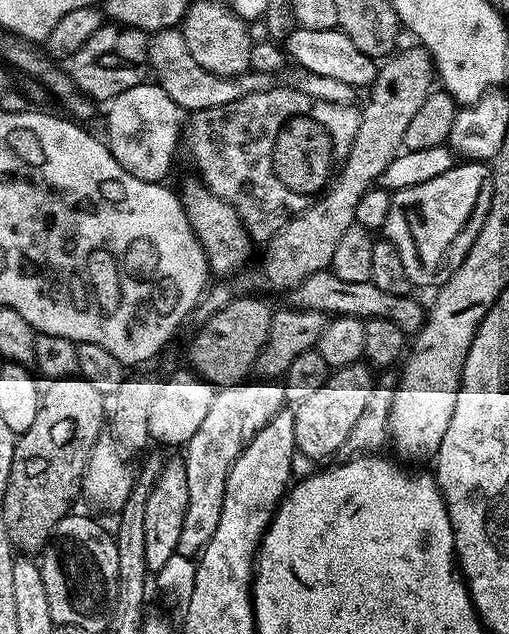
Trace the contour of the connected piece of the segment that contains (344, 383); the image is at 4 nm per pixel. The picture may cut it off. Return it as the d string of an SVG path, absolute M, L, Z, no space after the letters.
M367 363L347 364L345 368L335 369L327 382L315 394L307 396L294 408L294 442L301 457L309 456L320 460L323 456L336 456L342 442L350 438L350 429L358 422L362 409L374 391L373 369Z

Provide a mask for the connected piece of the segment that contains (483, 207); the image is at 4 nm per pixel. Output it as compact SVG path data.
M457 162L446 174L418 186L392 192L390 214L386 214L383 235L406 265L406 274L417 289L439 289L462 266L478 230L486 222L492 201L493 169L484 162Z

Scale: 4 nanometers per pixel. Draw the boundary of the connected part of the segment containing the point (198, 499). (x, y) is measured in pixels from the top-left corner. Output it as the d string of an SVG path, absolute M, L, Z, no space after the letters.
M252 378L217 391L202 426L198 426L198 434L188 440L188 453L182 456L186 466L188 505L182 522L182 535L178 537L177 557L199 557L208 545L214 530L218 530L218 518L222 518L222 498L230 466L234 466L250 438L270 422L272 413L279 412L285 404L283 383L272 378Z

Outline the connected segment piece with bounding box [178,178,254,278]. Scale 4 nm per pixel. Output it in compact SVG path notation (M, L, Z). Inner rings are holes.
M193 178L185 182L181 188L178 188L180 205L184 208L186 218L192 227L192 233L198 238L202 250L208 259L208 267L217 277L228 278L231 272L236 272L248 260L248 255L252 252L254 241L244 228L244 223L240 218L234 206L230 206L222 198L218 198L208 189L204 181L199 178Z

